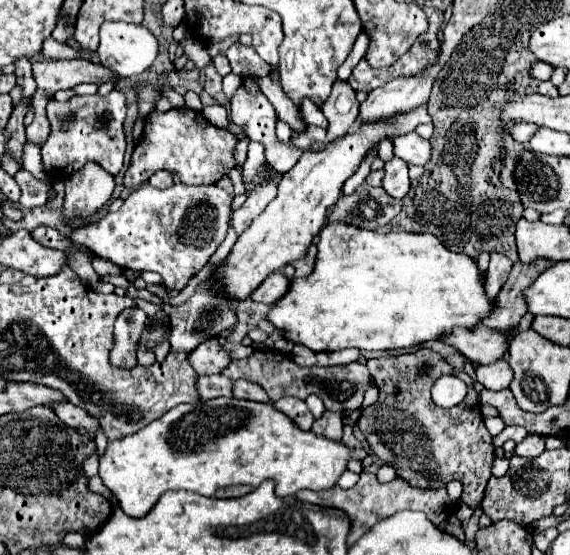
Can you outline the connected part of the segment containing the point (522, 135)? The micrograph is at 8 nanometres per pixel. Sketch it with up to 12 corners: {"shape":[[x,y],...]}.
{"shape":[[529,122],[511,126],[511,134],[517,142],[525,144],[539,126]]}

